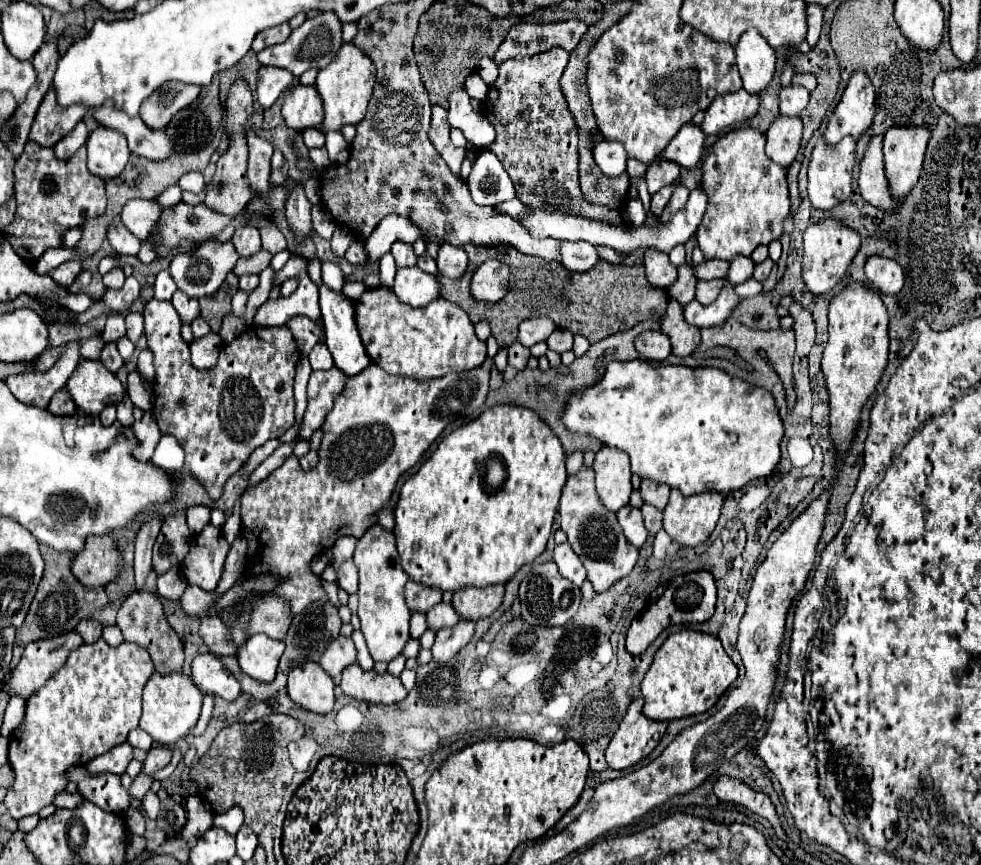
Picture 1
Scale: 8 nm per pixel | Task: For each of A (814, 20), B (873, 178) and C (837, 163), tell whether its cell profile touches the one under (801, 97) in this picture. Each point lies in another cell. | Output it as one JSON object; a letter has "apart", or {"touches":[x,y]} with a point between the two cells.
{"A":"apart","B":"apart","C":"apart"}

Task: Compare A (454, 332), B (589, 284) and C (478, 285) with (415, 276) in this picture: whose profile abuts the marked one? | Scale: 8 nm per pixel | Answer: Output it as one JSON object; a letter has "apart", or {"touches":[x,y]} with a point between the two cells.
{"A":{"touches":[411,305]},"B":{"touches":[440,284]},"C":"apart"}

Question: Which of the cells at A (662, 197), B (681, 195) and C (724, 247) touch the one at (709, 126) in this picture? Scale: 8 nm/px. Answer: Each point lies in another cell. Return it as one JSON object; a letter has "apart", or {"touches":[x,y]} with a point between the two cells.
{"A":"apart","B":"apart","C":{"touches":[731,128]}}

